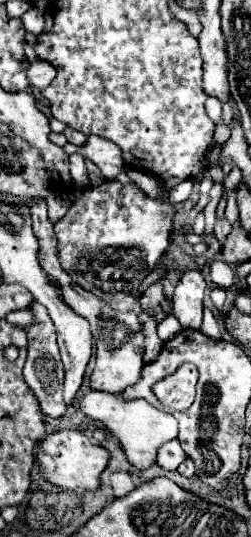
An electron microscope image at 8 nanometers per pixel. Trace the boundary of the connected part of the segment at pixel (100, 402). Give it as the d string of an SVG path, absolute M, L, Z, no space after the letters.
M89 392L79 400L79 410L93 420L99 420L107 426L107 430L121 442L121 448L137 470L147 470L157 460L157 450L163 446L163 442L169 442L177 434L177 422L169 412L157 410L145 400L133 400L125 402L119 394L103 394L103 392Z

